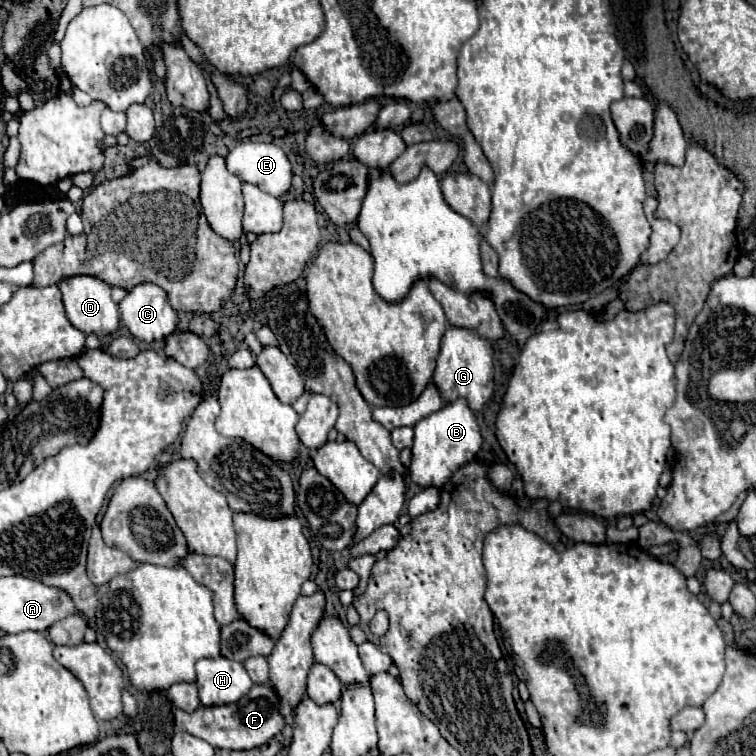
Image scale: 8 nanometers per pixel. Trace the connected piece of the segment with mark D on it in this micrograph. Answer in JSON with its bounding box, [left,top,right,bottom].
[59,276,119,338]

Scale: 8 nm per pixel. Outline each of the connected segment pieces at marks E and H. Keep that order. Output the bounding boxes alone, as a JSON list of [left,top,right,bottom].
[[225,142,291,198],[195,658,253,706]]

